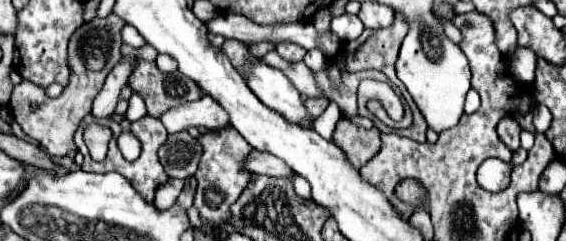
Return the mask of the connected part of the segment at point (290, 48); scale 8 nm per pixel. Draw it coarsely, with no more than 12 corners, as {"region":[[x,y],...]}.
{"region":[[292,42],[276,44],[276,50],[288,62],[300,62],[306,54]]}

